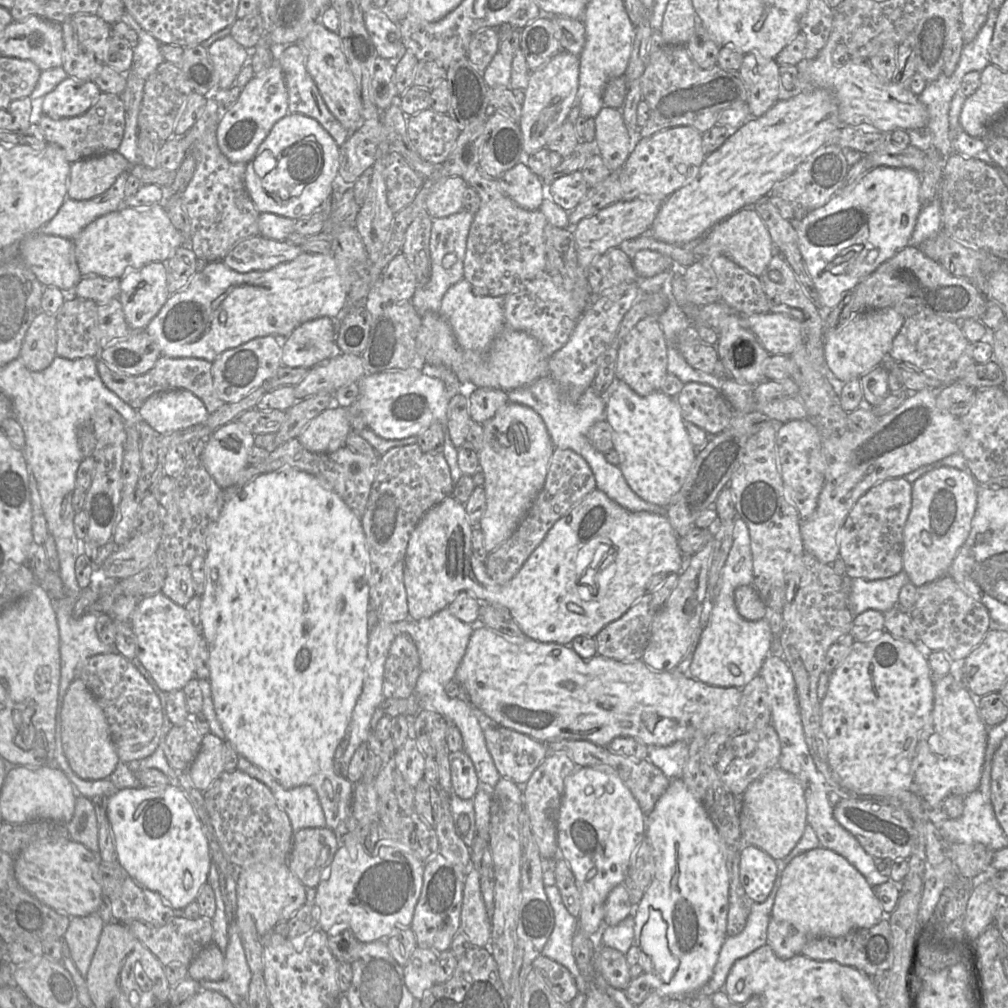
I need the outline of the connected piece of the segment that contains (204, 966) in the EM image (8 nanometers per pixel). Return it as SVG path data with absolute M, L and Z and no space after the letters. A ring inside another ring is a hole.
M214 943L204 947L188 965L188 976L197 981L219 981L225 976L224 952Z

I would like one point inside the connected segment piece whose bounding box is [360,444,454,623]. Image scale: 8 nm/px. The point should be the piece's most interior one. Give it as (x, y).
(409, 481)

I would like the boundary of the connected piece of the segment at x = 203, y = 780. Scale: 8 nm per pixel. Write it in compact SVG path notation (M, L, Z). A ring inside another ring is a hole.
M209 733L203 735L200 749L186 770L195 788L206 791L224 772L224 741Z

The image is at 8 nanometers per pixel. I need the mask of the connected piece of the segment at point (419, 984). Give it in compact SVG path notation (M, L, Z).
M417 946L403 966L405 984L419 1001L424 993L435 985L437 954L432 949Z

